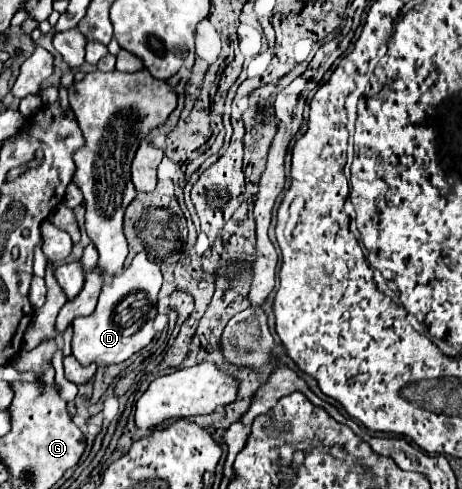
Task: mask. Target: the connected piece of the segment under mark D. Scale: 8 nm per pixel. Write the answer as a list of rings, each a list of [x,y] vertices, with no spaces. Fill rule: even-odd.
[[[141,251],[135,255],[133,263],[119,271],[115,277],[107,279],[99,295],[97,309],[89,317],[79,317],[73,321],[73,357],[83,365],[113,365],[129,359],[133,353],[141,351],[153,339],[153,319],[157,315],[157,293],[161,289],[161,271],[155,261],[147,259]]]

